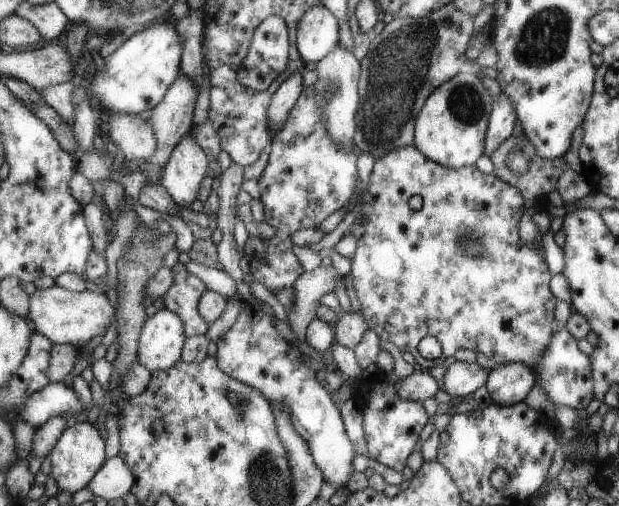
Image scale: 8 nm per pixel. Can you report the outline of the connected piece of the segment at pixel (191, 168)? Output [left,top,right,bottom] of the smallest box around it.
[159,133,208,208]

